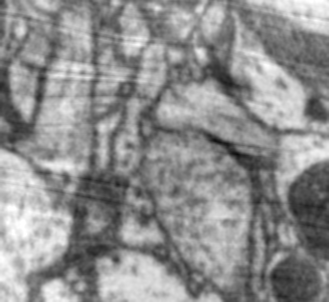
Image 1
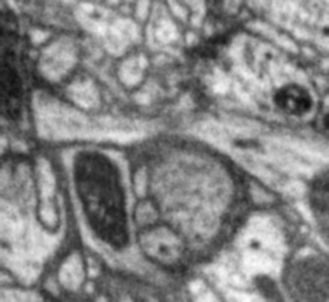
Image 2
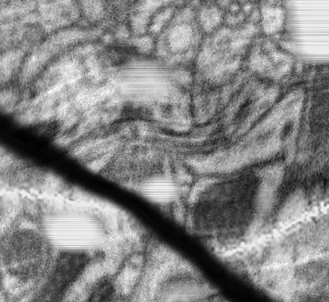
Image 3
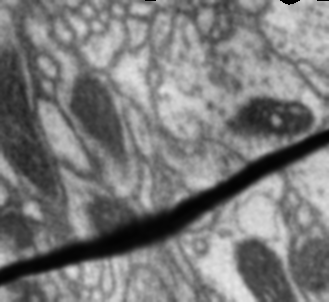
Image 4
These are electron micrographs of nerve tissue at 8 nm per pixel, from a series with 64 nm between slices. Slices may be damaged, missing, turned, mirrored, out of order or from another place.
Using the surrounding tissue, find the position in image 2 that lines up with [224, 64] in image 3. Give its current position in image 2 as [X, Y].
[119, 48]

